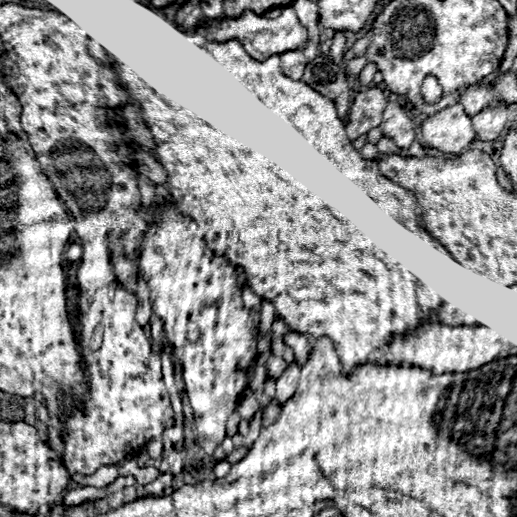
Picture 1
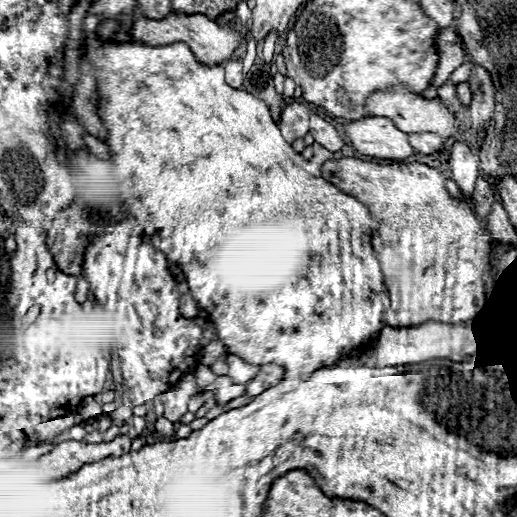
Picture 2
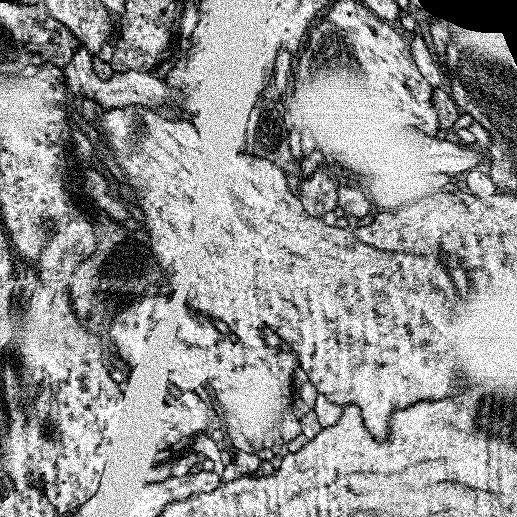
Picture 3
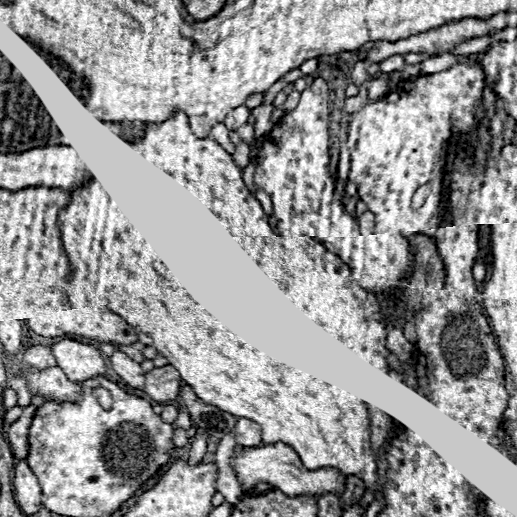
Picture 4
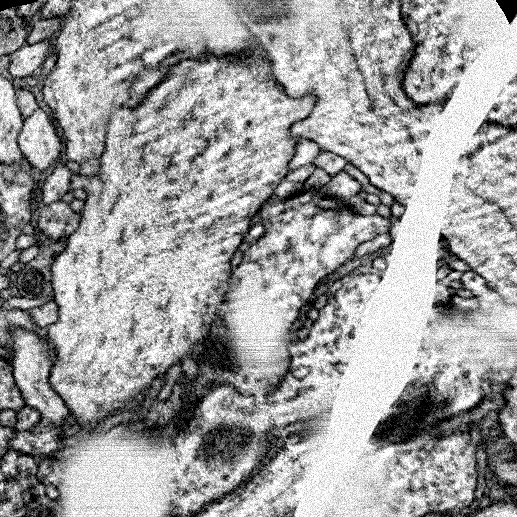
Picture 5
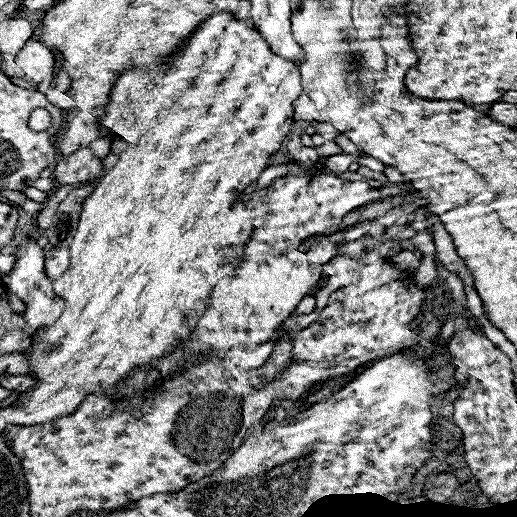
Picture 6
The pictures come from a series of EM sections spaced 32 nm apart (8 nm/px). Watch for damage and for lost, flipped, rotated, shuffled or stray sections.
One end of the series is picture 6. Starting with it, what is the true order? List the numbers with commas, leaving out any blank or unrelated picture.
6, 1, 4, 2, 5, 3

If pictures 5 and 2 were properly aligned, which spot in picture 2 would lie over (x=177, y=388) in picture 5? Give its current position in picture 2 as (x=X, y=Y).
(x=88, y=152)

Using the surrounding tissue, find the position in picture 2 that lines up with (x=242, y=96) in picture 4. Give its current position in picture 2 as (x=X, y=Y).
(x=254, y=401)

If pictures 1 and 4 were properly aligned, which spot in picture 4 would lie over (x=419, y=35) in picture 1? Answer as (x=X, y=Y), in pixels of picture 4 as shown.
(x=119, y=443)

